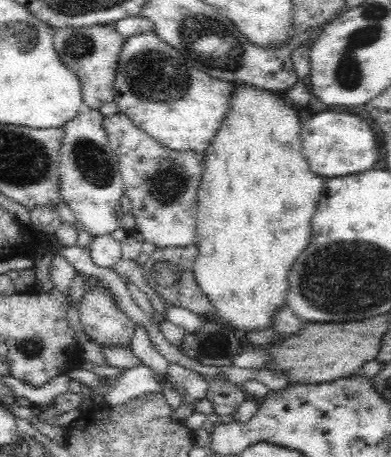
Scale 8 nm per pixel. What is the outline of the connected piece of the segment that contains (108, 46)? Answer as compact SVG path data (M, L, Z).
M113 24L56 28L52 30L52 34L53 46L59 55L59 60L77 75L81 83L83 104L98 110L105 102L114 100L117 60L119 60L119 54L126 38L117 32Z

